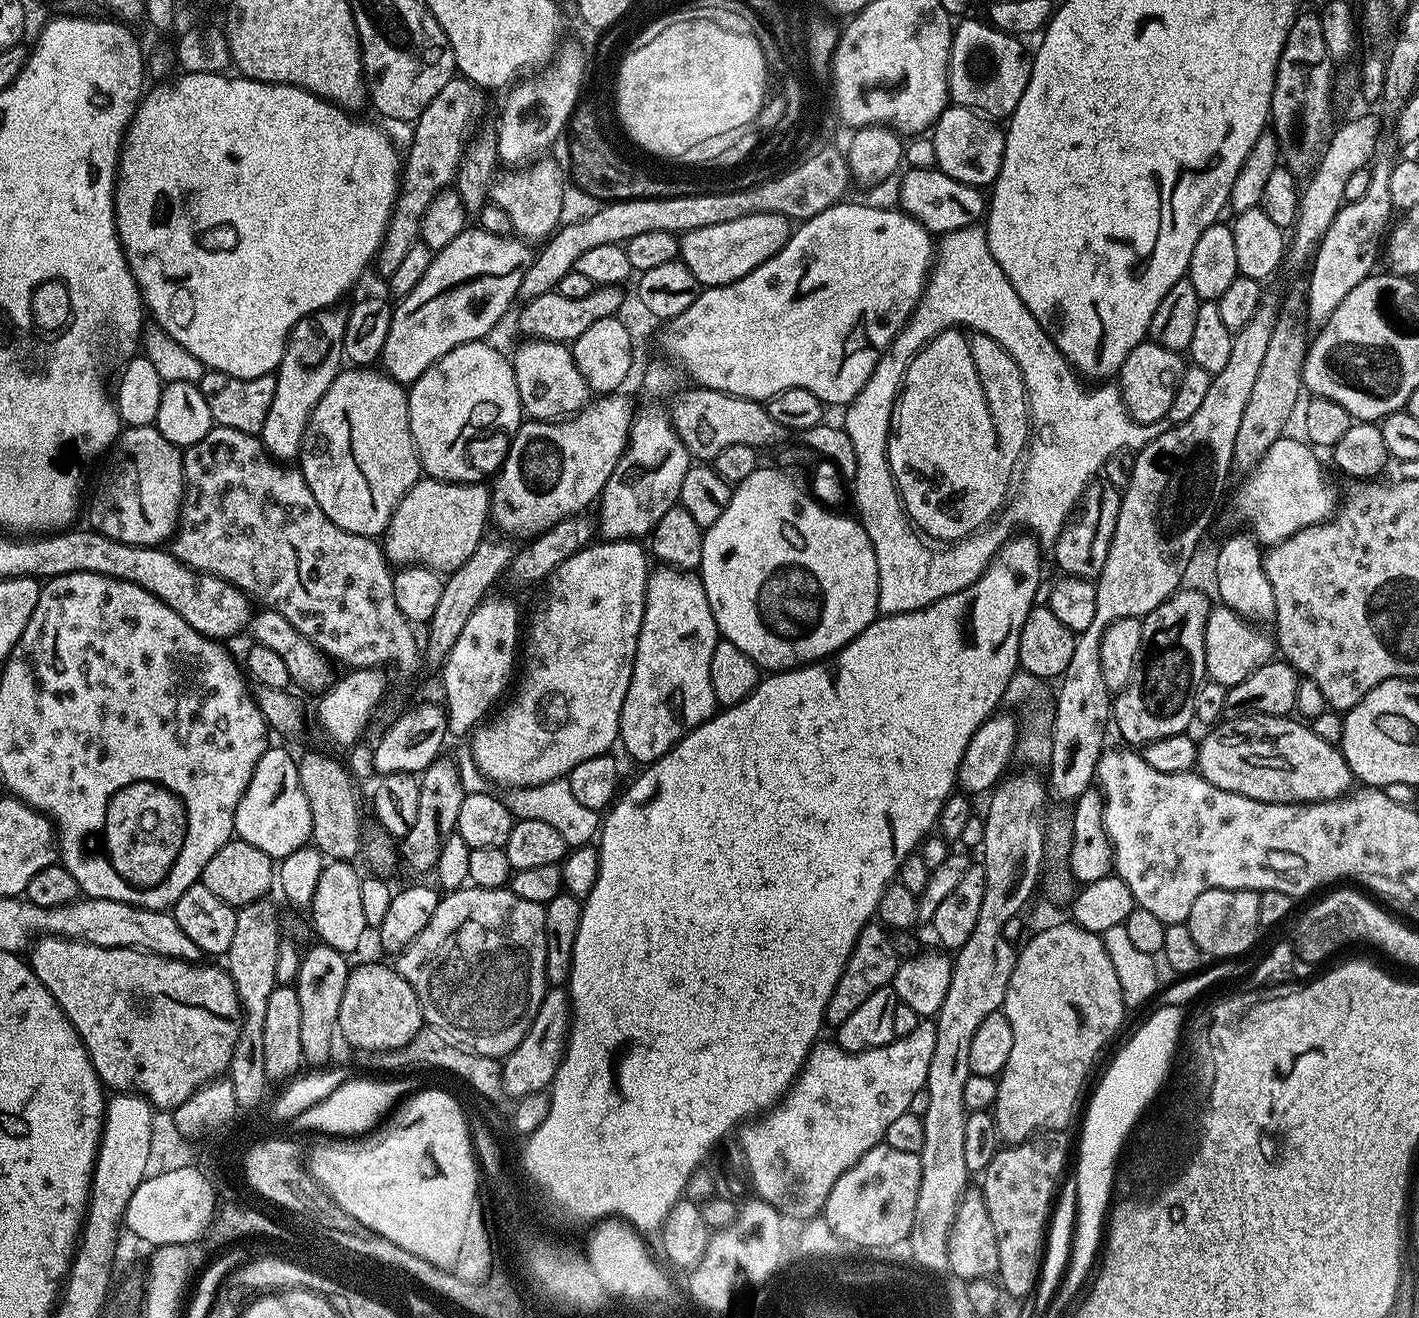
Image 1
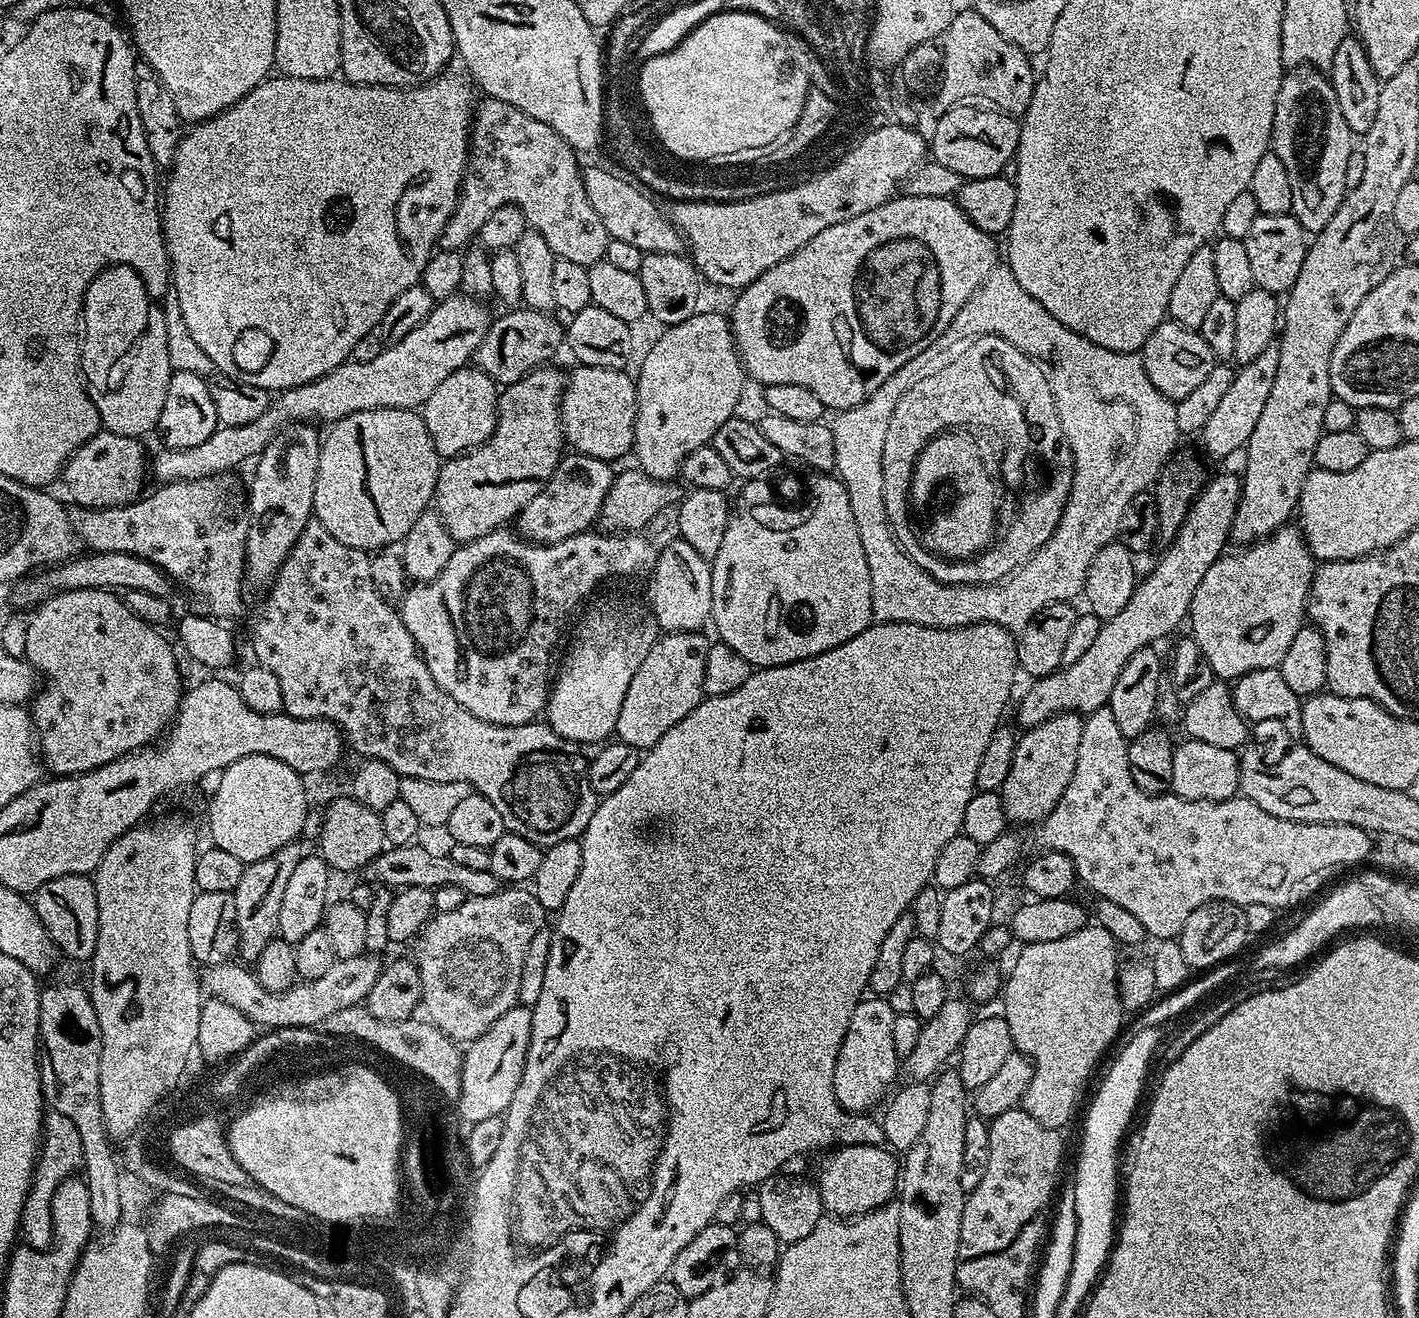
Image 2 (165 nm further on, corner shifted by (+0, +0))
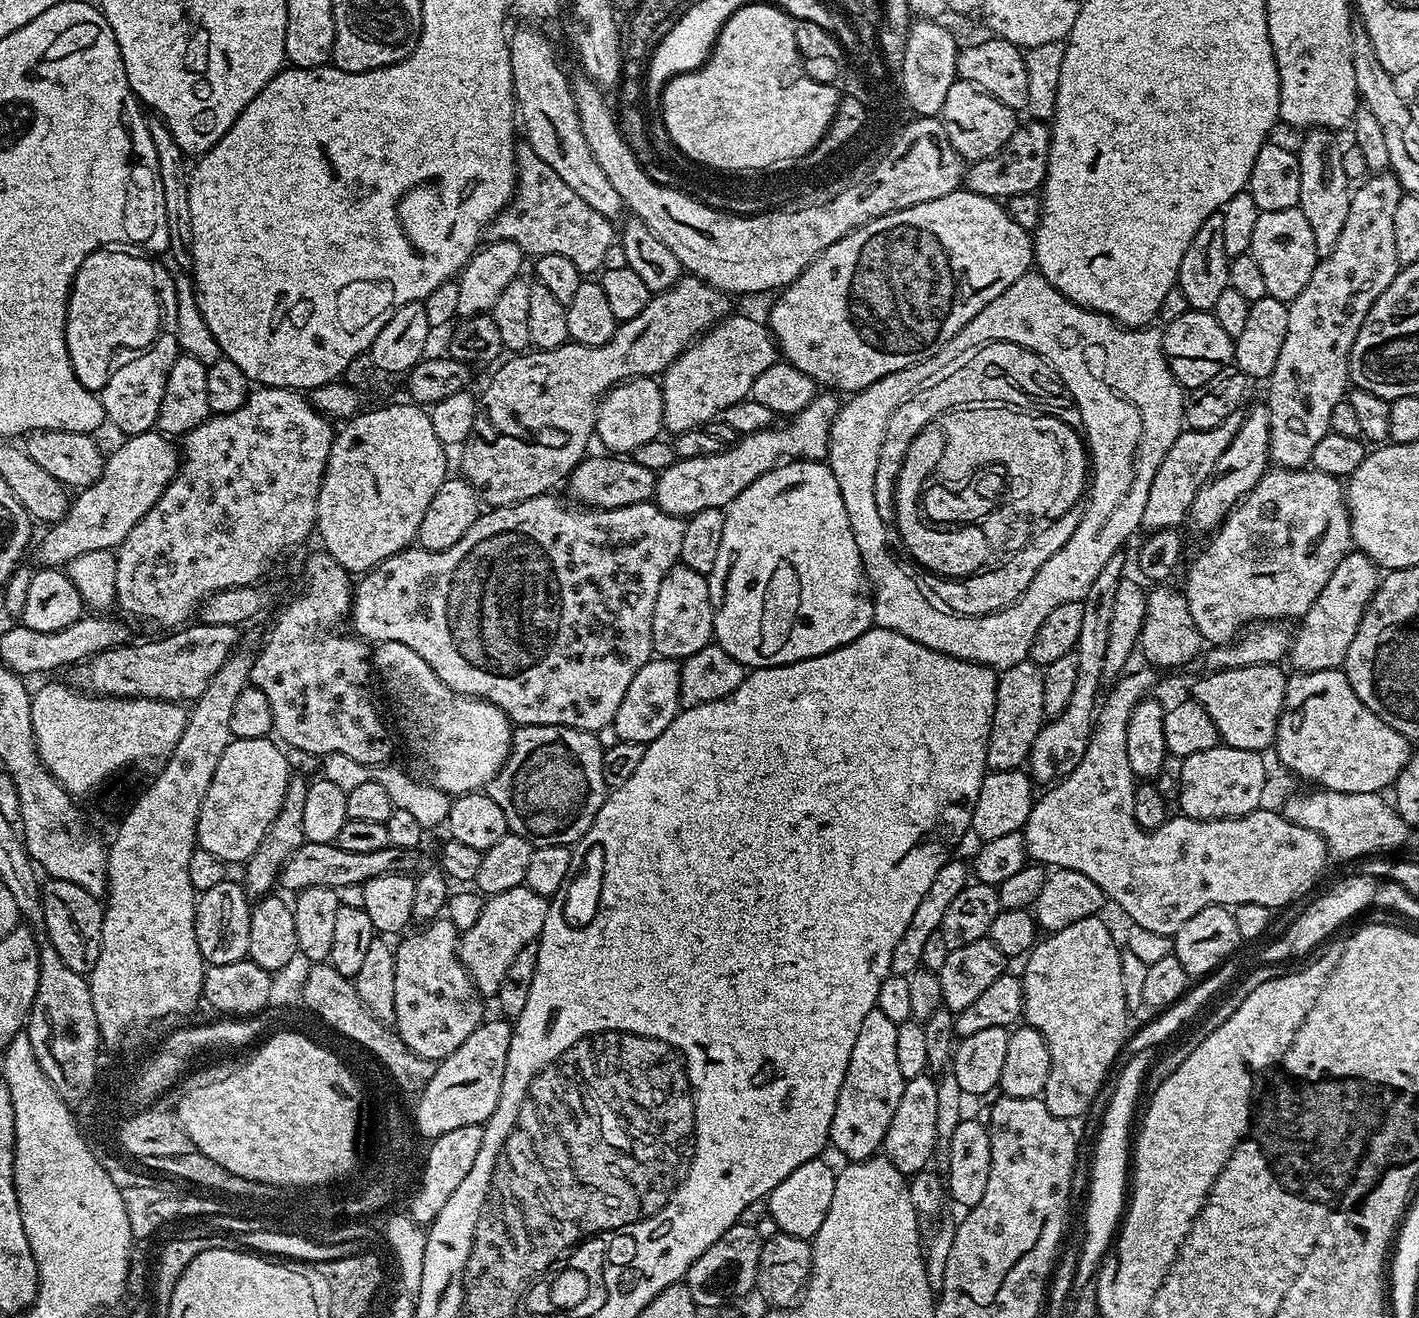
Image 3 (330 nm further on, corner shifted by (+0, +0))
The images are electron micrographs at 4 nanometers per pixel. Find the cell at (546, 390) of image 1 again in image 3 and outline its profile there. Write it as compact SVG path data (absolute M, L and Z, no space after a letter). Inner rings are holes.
M637 376L610 389L596 411L594 436L605 444L612 454L635 454L638 446L657 439L664 428L664 403L662 402L661 381L650 376Z

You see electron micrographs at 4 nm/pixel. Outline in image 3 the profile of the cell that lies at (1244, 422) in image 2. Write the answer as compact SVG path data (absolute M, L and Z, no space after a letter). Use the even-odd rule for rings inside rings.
M1237 410L1211 430L1182 430L1169 450L1161 453L1147 483L1146 506L1141 520L1141 527L1145 531L1176 528L1187 519L1194 495L1213 474L1215 462L1218 462L1223 451L1234 440L1244 417L1245 415Z

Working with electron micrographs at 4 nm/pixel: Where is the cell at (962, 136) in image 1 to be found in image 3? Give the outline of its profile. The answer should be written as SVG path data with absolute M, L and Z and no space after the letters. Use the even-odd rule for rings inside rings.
M959 78L947 91L945 105L938 116L950 138L950 146L954 146L954 150L965 162L990 158L998 150L1002 150L1006 142L1010 142L1018 127L1017 113L1013 109L995 100L989 92L983 92L977 84Z

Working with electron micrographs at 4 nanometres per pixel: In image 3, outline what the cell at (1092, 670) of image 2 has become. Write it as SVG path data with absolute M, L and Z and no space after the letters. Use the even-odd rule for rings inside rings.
M1263 403L1256 404L1247 410L1244 421L1234 435L1234 440L1223 451L1218 462L1214 464L1214 472L1194 495L1193 504L1189 508L1186 519L1187 526L1196 532L1211 534L1220 527L1229 512L1254 490L1254 486L1264 477L1270 468L1268 442L1270 440L1268 410Z

